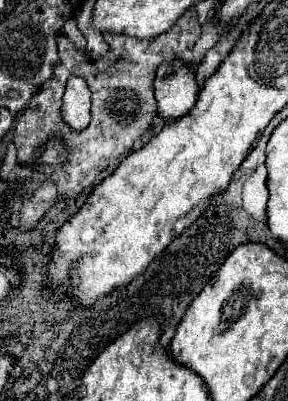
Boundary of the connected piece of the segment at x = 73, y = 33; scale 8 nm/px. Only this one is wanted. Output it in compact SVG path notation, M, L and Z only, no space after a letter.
M74 17L69 18L63 26L63 34L67 36L80 52L85 52L86 39L77 28Z

